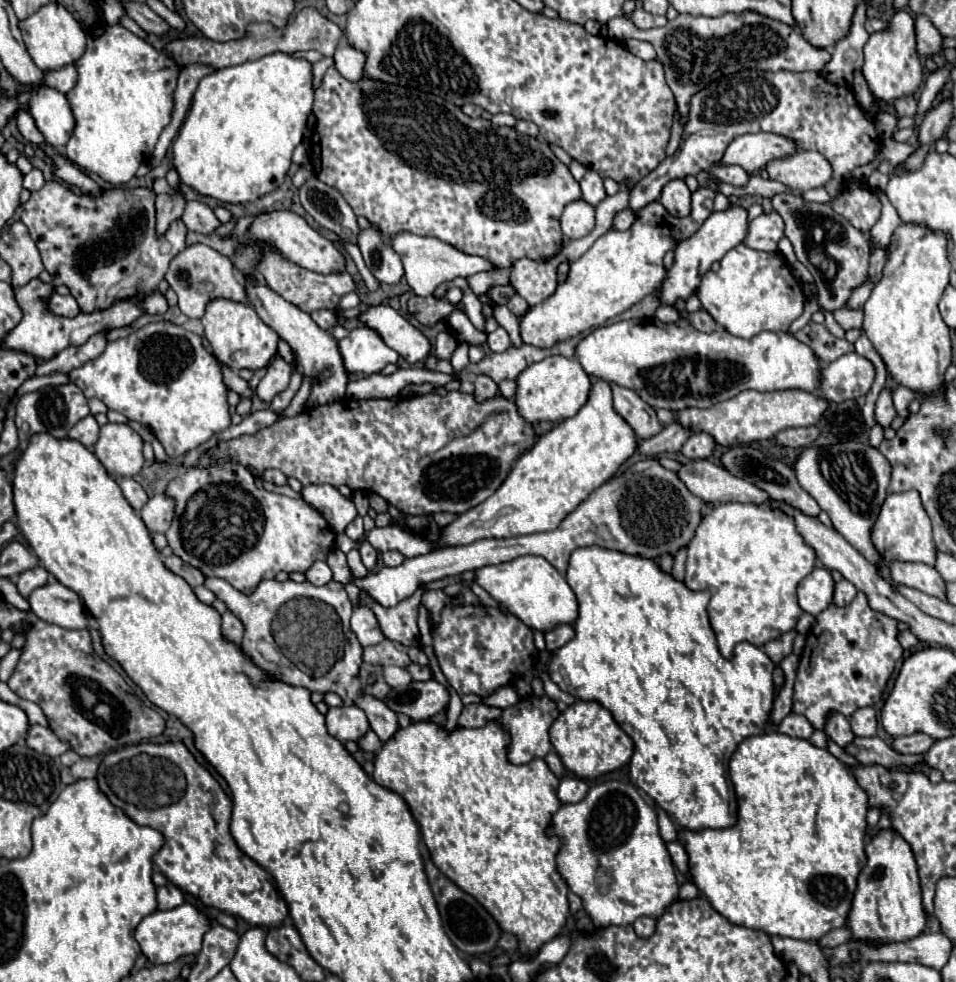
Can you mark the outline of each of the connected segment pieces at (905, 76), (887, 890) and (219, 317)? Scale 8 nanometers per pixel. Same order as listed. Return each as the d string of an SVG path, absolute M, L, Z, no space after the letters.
M905 11L895 13L895 17L889 23L889 31L873 33L869 41L865 43L865 65L863 65L863 77L871 89L871 93L883 101L893 103L897 97L911 97L921 85L923 69L915 51L915 27L913 17Z
M881 829L867 841L865 853L867 867L863 867L859 875L857 891L847 921L853 931L851 939L907 941L917 937L927 923L927 913L921 905L919 875L909 843L895 829Z
M213 299L207 305L207 311L205 311L201 323L205 327L205 339L209 341L213 355L221 363L231 367L233 371L241 371L241 369L257 371L257 369L265 367L277 353L279 335L257 317L257 313L251 305L235 303L229 299Z

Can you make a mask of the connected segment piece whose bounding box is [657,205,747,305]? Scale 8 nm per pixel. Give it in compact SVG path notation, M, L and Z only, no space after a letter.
M733 205L725 211L711 213L709 219L701 225L701 229L693 237L679 241L679 245L675 247L675 261L667 271L663 285L657 291L657 299L661 301L661 305L675 305L679 299L687 301L691 295L695 295L701 277L711 269L713 263L721 261L721 257L725 257L729 249L737 247L745 239L745 235L747 235L747 211L743 207Z

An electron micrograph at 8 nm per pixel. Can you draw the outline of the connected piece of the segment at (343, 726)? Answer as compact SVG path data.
M343 705L331 707L325 715L327 731L337 737L339 741L359 741L369 731L369 721L365 711L357 705Z

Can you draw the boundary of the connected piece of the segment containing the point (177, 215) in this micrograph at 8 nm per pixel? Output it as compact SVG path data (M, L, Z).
M177 193L175 199L169 195L157 195L155 209L157 209L155 231L157 231L157 235L163 235L175 219L181 219L181 213L185 209L185 199L181 193Z

